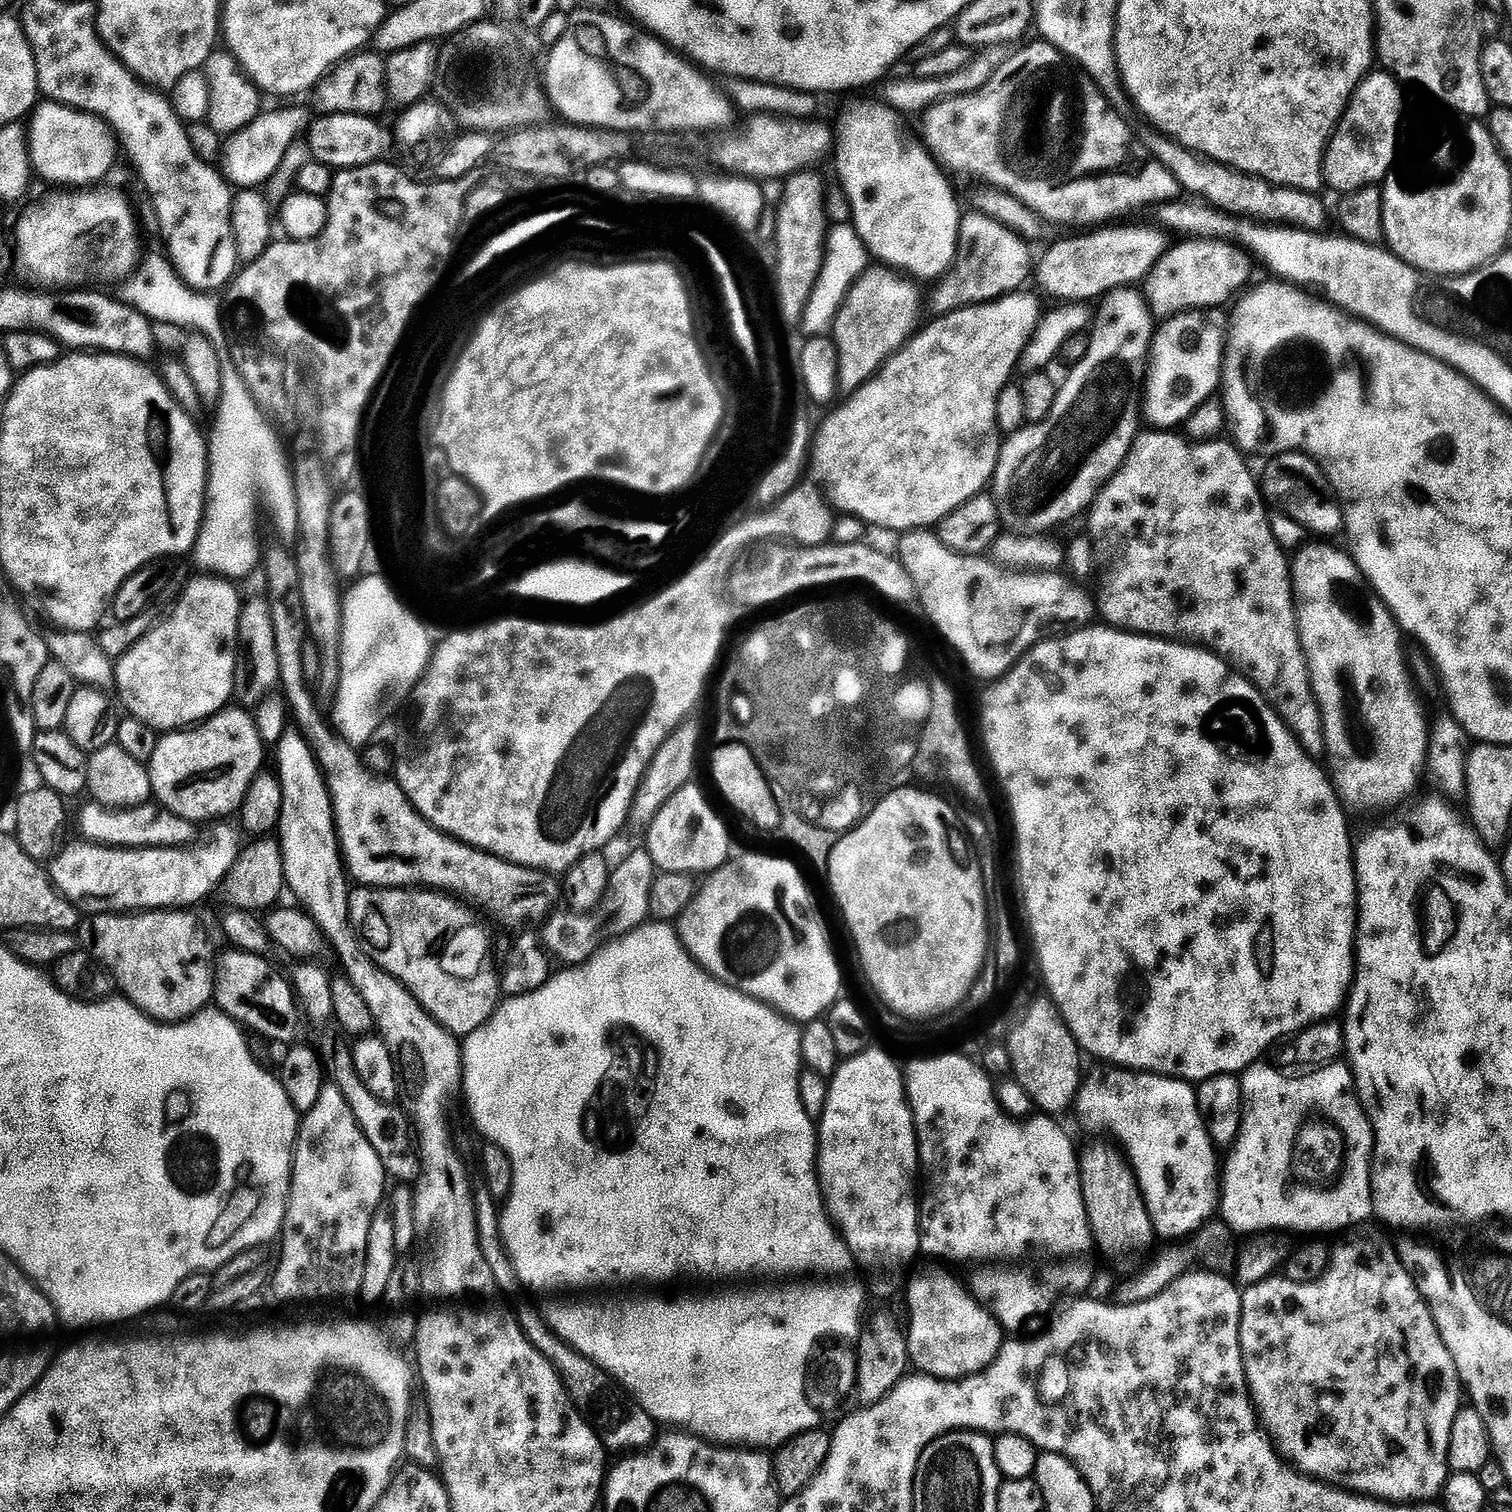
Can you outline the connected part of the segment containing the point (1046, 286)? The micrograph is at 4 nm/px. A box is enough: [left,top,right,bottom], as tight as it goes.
[1036,224,1172,302]

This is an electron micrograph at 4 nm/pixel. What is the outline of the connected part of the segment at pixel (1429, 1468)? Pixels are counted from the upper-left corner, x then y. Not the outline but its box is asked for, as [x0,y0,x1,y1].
[1240,1240,1462,1502]

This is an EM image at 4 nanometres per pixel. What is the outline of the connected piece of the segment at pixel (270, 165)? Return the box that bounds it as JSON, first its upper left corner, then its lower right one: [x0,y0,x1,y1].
[223,108,310,190]

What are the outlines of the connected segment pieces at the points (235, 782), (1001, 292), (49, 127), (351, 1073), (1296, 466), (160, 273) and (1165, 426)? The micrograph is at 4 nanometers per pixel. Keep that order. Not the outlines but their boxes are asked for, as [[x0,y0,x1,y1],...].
[[147,706,266,822],[931,210,1034,311],[28,102,118,186],[334,1064,418,1182],[1262,451,1346,533],[118,255,222,338],[1142,314,1226,430]]

